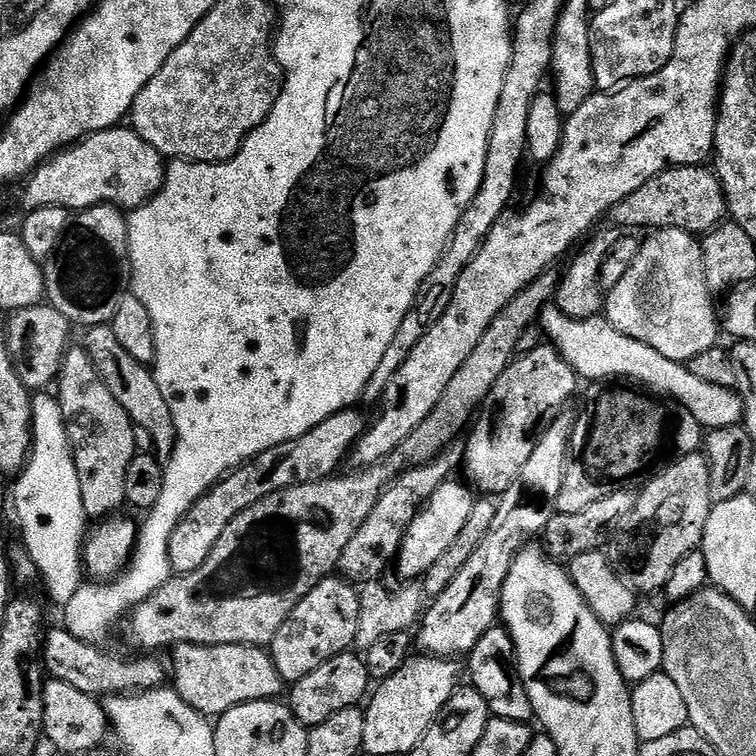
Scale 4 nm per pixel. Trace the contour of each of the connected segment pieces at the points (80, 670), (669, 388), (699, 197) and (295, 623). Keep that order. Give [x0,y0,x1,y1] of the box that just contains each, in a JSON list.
[[42,626,166,698],[538,306,744,430],[610,164,729,234],[270,578,359,685]]

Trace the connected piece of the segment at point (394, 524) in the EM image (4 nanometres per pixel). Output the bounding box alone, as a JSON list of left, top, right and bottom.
[338,446,464,586]

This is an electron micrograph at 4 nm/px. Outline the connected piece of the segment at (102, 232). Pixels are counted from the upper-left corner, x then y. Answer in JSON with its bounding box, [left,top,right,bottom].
[44,204,132,329]

